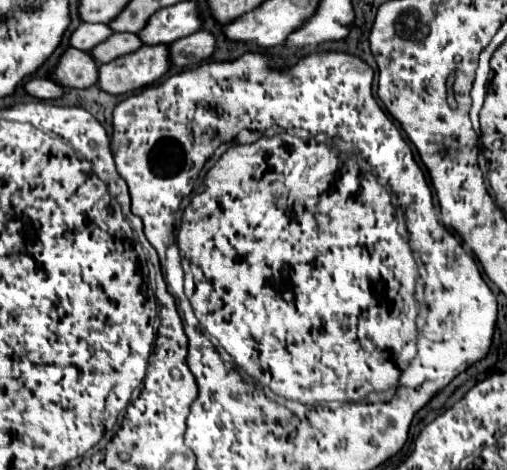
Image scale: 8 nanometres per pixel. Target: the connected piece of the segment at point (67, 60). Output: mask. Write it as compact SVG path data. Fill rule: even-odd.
M69 48L61 56L61 62L53 70L51 78L55 78L59 84L65 84L65 88L87 88L97 84L99 62L89 52Z

